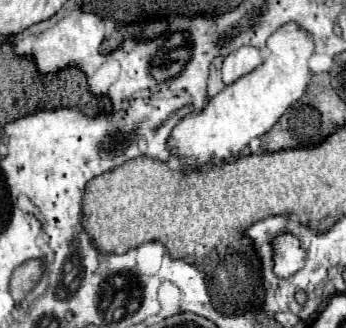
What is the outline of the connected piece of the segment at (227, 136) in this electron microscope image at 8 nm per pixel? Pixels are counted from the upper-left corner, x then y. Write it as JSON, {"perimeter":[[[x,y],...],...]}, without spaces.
{"perimeter":[[[289,23],[269,37],[267,51],[269,55],[263,65],[227,85],[221,93],[209,99],[205,109],[185,115],[173,127],[167,147],[175,157],[181,161],[191,159],[189,167],[195,169],[213,165],[215,161],[227,161],[231,155],[239,156],[245,147],[258,146],[260,137],[305,95],[311,77],[307,61],[313,53],[313,39],[295,23]]]}

